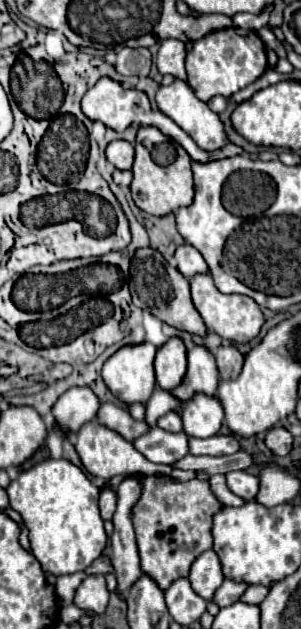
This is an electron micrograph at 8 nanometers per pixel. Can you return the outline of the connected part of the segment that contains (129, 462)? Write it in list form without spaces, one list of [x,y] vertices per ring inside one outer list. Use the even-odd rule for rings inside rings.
[[[98,420],[86,422],[78,434],[76,434],[76,450],[80,454],[80,460],[84,464],[84,468],[98,476],[98,478],[112,478],[112,476],[122,476],[122,474],[142,474],[142,476],[170,476],[172,474],[172,466],[166,464],[154,464],[148,458],[144,458],[144,454],[140,454],[132,442],[128,442],[126,438],[122,438],[118,432],[110,430],[108,426],[100,424]]]

